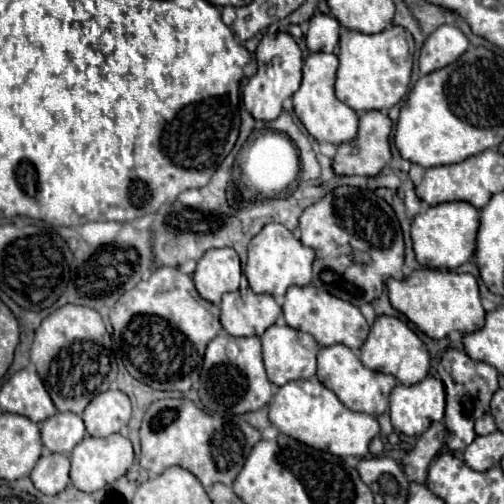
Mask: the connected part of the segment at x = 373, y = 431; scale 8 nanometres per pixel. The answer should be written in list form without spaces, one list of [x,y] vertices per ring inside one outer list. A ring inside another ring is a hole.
[[[298,379],[282,385],[270,403],[270,423],[278,427],[280,433],[338,457],[366,457],[368,443],[380,433],[374,415],[346,409],[340,399],[318,379]]]

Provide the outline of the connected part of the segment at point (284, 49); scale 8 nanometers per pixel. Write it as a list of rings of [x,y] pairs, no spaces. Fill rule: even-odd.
[[[278,31],[278,33],[266,33],[256,49],[256,61],[258,61],[258,71],[250,81],[246,83],[242,91],[242,101],[244,107],[250,111],[254,119],[260,121],[272,121],[280,115],[284,99],[292,97],[302,81],[302,51],[292,39],[290,33]]]

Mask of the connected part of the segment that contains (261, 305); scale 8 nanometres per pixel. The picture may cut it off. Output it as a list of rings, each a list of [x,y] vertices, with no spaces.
[[[250,289],[224,293],[220,309],[220,323],[232,337],[260,337],[282,313],[272,295],[256,295]]]

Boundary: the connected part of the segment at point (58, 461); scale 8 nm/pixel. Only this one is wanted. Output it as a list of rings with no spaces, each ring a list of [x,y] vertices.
[[[44,453],[36,467],[30,473],[30,479],[38,491],[44,495],[56,495],[60,493],[68,483],[70,471],[70,457],[68,455],[56,455],[56,453]]]

